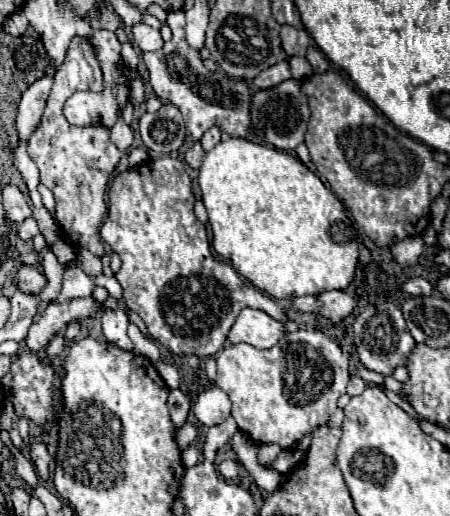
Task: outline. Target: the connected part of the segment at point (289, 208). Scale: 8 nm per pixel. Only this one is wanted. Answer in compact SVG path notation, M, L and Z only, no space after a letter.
M223 137L203 159L201 167L199 167L199 187L201 187L201 195L203 195L203 203L209 215L209 225L213 231L213 247L219 255L223 255L225 259L231 261L231 265L237 269L239 275L243 275L245 279L249 279L259 291L275 297L275 299L285 299L285 297L297 297L297 295L315 295L321 291L331 291L331 289L347 289L349 283L353 281L353 273L355 273L355 265L357 265L357 241L355 241L355 229L351 219L347 217L347 211L343 207L343 203L333 195L333 191L307 167L303 165L297 157L291 157L285 151L261 145L261 143L253 143L247 139L239 139L239 137Z

